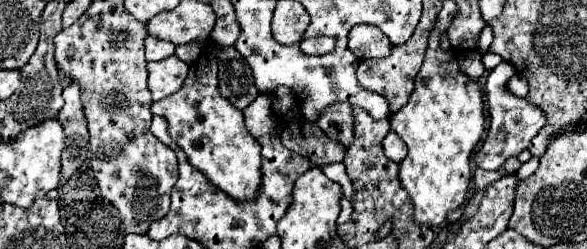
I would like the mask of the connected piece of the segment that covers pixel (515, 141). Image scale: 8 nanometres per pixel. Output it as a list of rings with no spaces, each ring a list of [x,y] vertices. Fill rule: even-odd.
[[[501,62],[487,76],[485,92],[487,92],[487,102],[489,102],[491,126],[489,126],[489,132],[487,132],[487,138],[485,138],[483,146],[481,146],[481,150],[475,154],[475,164],[479,168],[483,168],[483,170],[497,170],[497,168],[501,168],[507,158],[517,156],[519,152],[529,148],[533,136],[537,136],[537,132],[545,126],[545,114],[539,108],[529,104],[525,98],[513,96],[507,90],[507,80],[513,74],[515,74],[513,66],[509,62]]]

